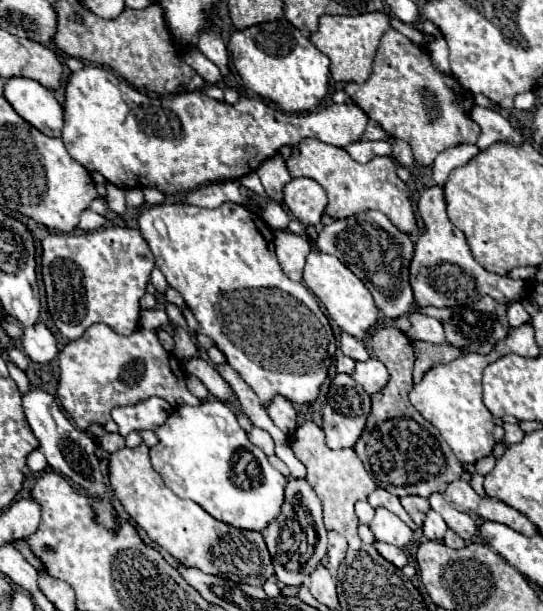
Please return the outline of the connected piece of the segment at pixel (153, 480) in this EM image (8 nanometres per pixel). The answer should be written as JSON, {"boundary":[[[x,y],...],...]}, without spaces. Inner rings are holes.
{"boundary":[[[138,445],[134,449],[124,447],[116,451],[108,463],[108,475],[114,497],[122,503],[126,513],[148,533],[156,545],[166,549],[176,561],[198,567],[210,575],[230,579],[234,583],[264,585],[264,581],[274,575],[274,565],[262,533],[226,525],[214,519],[194,501],[180,499],[152,469],[146,445]]]}

